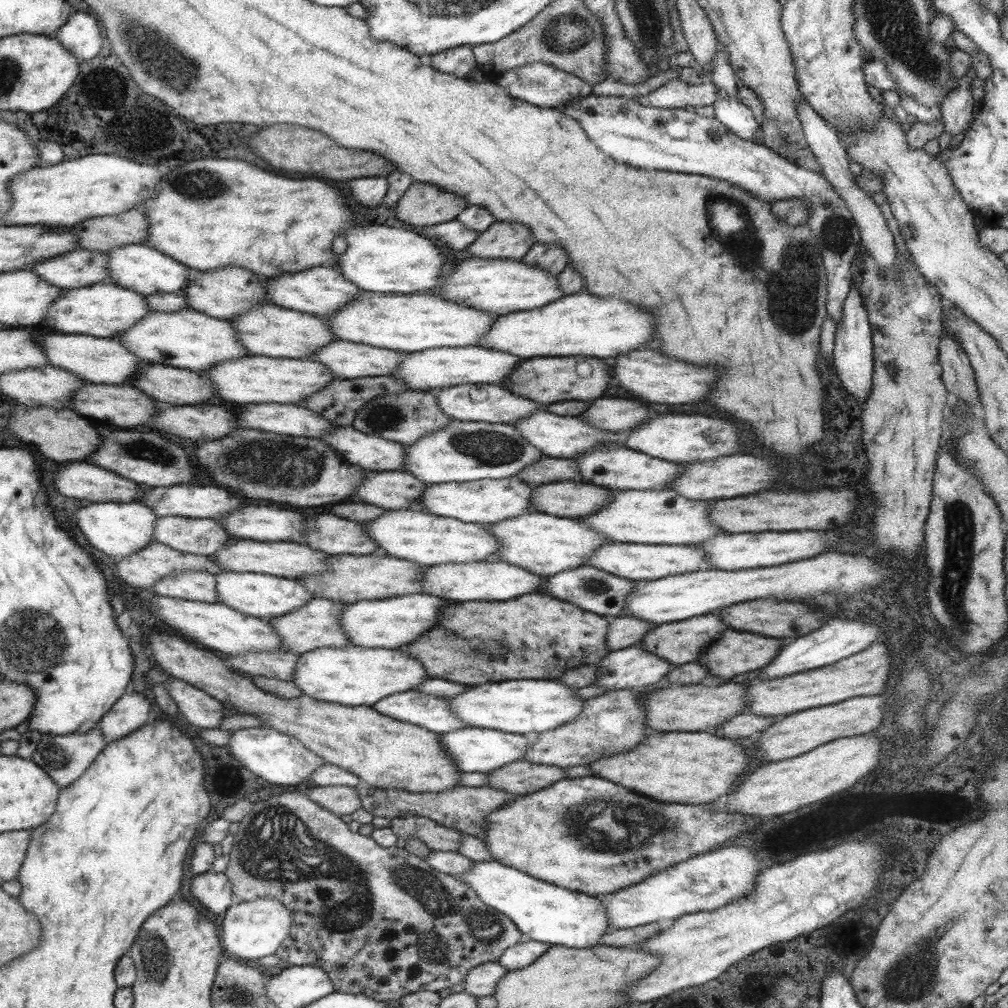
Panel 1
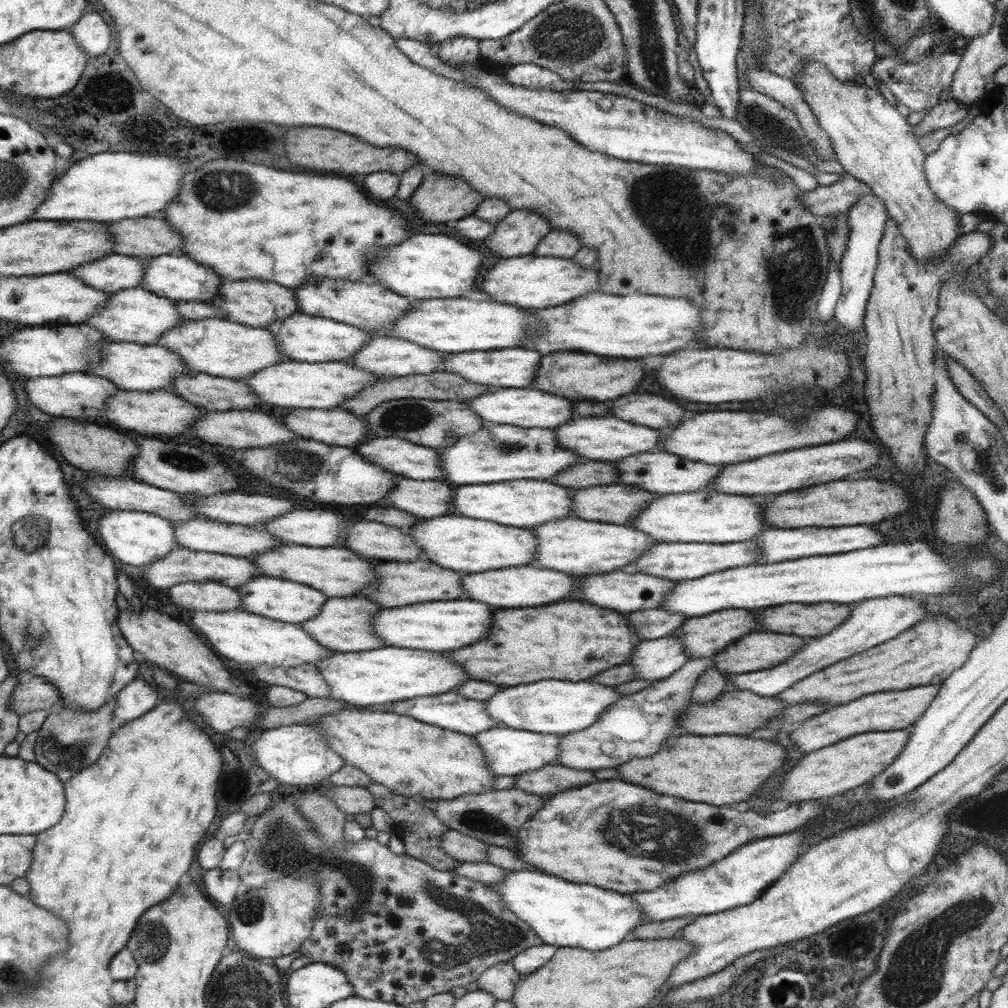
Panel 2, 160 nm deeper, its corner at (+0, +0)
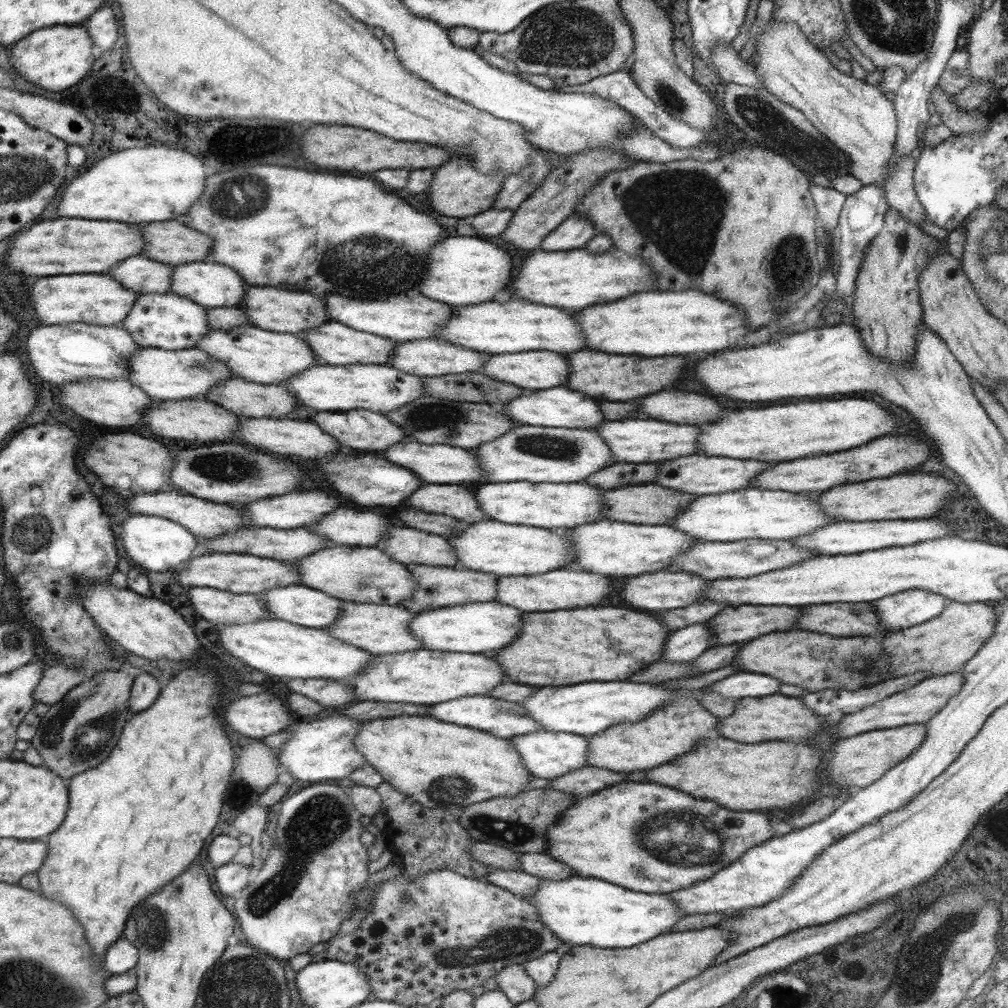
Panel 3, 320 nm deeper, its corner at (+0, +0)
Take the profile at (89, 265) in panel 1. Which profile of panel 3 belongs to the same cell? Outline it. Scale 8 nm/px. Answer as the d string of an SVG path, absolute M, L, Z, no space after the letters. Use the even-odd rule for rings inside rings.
M141 255L132 256L125 263L117 265L109 276L113 276L119 284L140 294L169 293L172 286L173 267L149 260Z

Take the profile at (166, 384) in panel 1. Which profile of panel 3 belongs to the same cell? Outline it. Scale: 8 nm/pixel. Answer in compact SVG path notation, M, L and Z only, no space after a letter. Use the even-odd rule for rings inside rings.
M237 376L226 378L211 387L205 396L205 400L212 401L216 405L221 405L221 408L225 408L228 412L235 413L241 418L246 417L251 419L283 419L289 412L293 412L301 404L300 400L297 400L296 396L290 395L288 389L283 386L255 384L253 381L249 382Z

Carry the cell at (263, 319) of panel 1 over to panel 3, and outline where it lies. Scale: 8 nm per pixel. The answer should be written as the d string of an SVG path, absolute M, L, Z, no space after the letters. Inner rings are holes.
M327 321L317 327L310 328L299 335L312 349L313 354L323 365L345 366L348 364L377 364L385 365L394 348L396 341L385 337L375 336L358 329L349 328L348 325L335 321Z

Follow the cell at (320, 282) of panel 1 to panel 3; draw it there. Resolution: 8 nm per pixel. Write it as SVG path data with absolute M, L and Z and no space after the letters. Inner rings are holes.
M327 294L323 298L327 305L328 320L348 325L361 332L385 337L387 340L407 342L409 340L433 339L450 315L452 308L448 304L425 298L422 294L392 294L379 300L353 300L340 294Z

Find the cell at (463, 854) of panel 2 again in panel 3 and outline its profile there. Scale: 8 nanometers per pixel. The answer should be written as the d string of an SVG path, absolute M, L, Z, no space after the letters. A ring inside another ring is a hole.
M473 841L468 848L468 852L473 860L483 863L489 868L520 870L519 854L501 846Z

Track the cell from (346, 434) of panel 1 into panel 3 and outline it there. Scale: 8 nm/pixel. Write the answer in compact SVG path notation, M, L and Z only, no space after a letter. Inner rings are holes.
M405 440L394 444L383 452L385 460L393 460L393 464L401 464L403 468L409 468L413 474L421 476L425 483L429 484L471 484L481 482L480 464L476 452L470 449L457 448L448 444L419 444Z

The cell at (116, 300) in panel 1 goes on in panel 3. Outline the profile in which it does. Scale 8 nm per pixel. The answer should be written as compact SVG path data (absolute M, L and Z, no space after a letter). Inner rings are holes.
M145 293L140 294L137 304L121 326L132 332L134 339L143 348L160 348L181 350L193 348L202 336L211 329L208 325L208 309L188 297L177 296L175 293Z

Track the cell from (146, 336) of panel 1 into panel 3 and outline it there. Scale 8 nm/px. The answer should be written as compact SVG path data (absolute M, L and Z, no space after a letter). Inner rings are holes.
M249 324L236 326L231 330L210 329L199 339L196 347L228 365L233 376L253 381L255 384L280 385L314 364L321 364L298 334L269 332L268 329L255 328Z

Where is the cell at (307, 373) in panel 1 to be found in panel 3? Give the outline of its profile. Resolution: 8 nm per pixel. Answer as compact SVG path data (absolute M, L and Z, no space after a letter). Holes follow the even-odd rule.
M314 364L280 384L296 396L303 406L316 412L345 412L360 409L387 414L424 394L422 377L401 372L388 364L348 364L345 366Z

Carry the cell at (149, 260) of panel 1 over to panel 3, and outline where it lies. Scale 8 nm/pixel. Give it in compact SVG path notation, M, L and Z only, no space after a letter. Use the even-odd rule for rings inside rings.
M210 259L202 262L181 264L173 268L172 286L170 292L177 296L188 297L197 304L209 308L237 307L240 300L244 298L245 291L249 286L237 276L231 268L223 264L216 264Z

